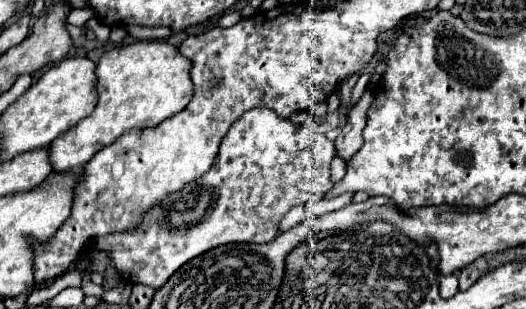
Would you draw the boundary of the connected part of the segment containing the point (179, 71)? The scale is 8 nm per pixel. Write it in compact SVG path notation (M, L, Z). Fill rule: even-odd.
M166 40L134 42L106 52L96 66L98 104L94 112L68 130L48 148L54 172L68 172L82 168L96 152L110 146L124 132L132 128L152 128L184 110L192 98L190 72L192 62L184 58L176 46Z

